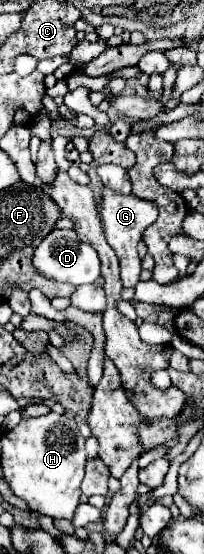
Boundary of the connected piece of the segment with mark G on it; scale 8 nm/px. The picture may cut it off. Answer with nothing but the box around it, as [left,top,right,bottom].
[98,187,158,287]

